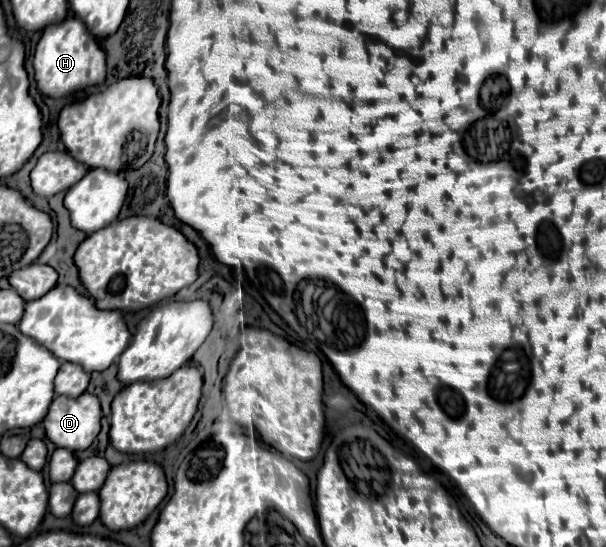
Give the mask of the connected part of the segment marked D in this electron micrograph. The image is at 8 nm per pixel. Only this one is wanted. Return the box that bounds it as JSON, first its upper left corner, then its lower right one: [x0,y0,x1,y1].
[42,392,102,452]

